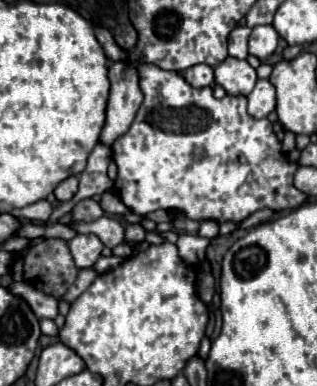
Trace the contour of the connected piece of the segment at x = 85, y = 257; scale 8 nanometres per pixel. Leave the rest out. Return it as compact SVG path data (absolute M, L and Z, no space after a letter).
M76 235L72 241L68 241L68 247L78 269L92 267L104 249L102 241L96 235Z

